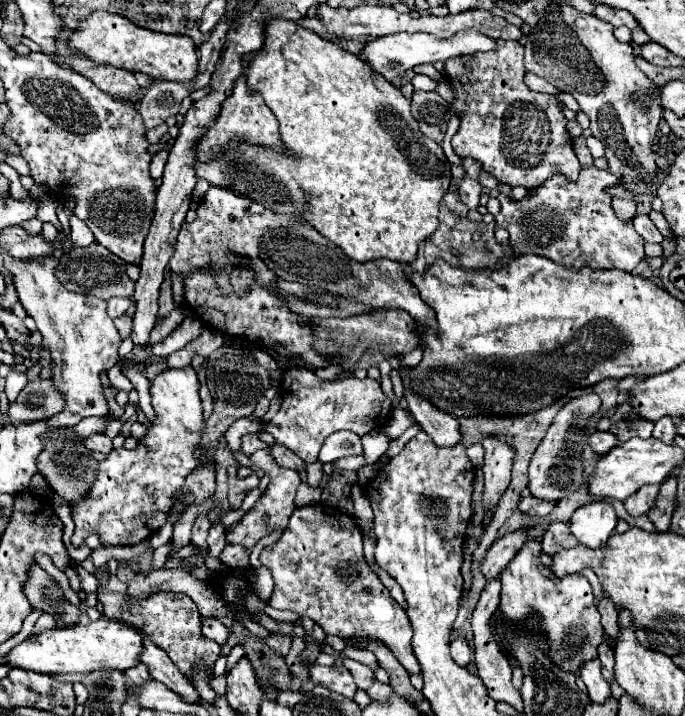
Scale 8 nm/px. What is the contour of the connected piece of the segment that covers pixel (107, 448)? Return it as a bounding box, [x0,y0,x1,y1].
[84,434,113,454]

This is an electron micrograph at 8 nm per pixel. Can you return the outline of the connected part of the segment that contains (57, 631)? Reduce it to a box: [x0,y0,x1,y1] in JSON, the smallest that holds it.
[6,618,142,674]

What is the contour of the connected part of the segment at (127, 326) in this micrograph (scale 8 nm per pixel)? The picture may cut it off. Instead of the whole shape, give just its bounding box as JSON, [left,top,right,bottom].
[114,314,132,338]

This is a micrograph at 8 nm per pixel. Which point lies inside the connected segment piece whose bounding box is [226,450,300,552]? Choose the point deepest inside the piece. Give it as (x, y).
(270, 514)

